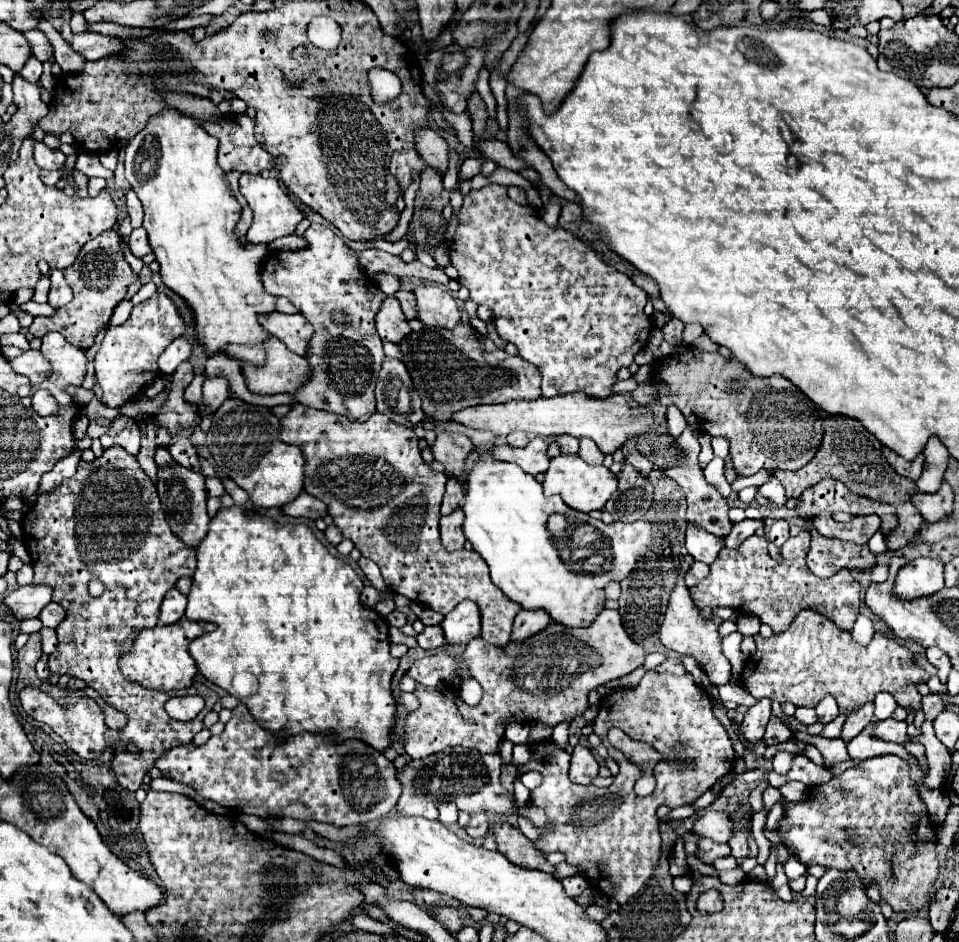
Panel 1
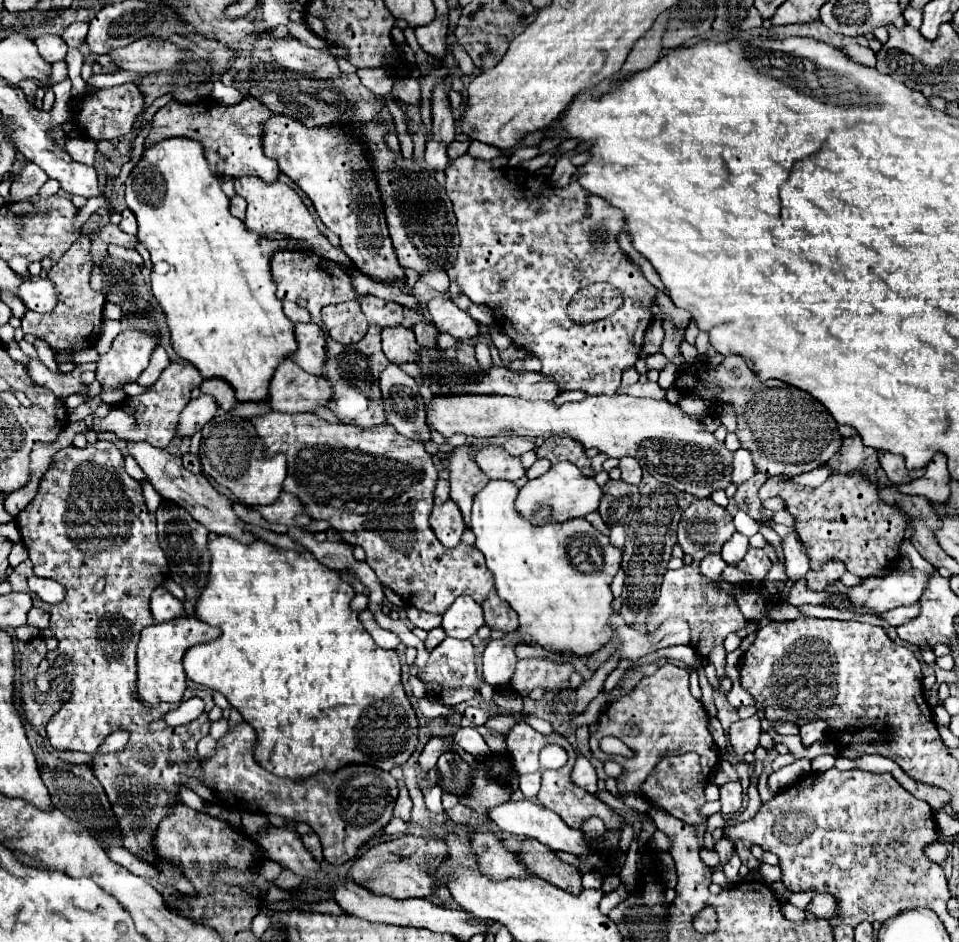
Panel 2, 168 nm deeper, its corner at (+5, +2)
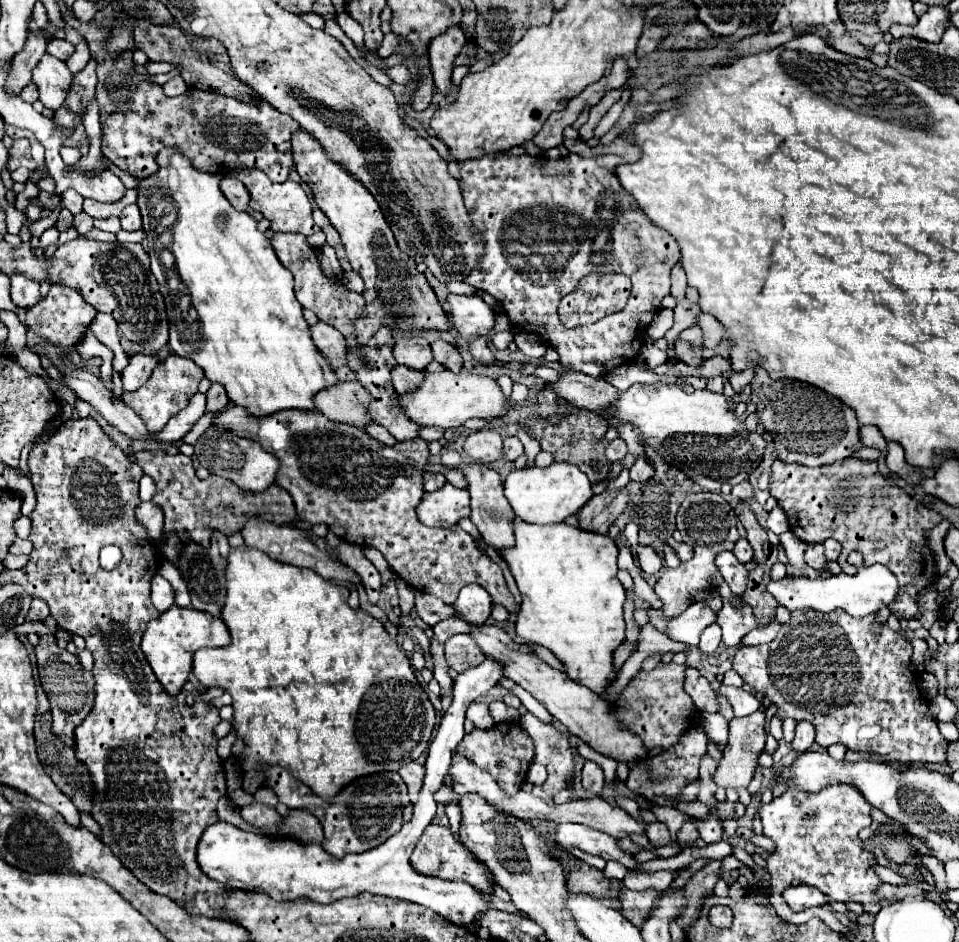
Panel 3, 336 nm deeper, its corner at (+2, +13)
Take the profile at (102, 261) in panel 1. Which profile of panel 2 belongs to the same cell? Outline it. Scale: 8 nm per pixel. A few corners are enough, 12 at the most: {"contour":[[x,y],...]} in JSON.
{"contour":[[79,237],[53,265],[59,303],[25,313],[21,329],[57,351],[99,341],[105,295]]}

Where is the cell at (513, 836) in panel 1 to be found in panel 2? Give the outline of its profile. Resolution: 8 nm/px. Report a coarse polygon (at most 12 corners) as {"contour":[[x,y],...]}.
{"contour":[[537,839],[517,857],[537,877],[573,895],[583,891],[579,871]]}

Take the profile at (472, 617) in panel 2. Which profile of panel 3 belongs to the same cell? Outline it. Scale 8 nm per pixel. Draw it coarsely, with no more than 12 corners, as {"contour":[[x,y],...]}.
{"contour":[[482,586],[462,588],[454,608],[462,620],[484,624],[492,598]]}

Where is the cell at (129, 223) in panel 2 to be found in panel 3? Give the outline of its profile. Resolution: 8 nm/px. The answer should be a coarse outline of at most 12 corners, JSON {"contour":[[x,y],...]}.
{"contour":[[136,204],[126,206],[120,214],[122,230],[142,228]]}

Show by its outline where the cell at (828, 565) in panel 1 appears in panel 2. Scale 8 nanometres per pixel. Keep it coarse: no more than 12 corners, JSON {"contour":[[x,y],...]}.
{"contour":[[863,475],[769,477],[819,571],[893,569],[909,517]]}

